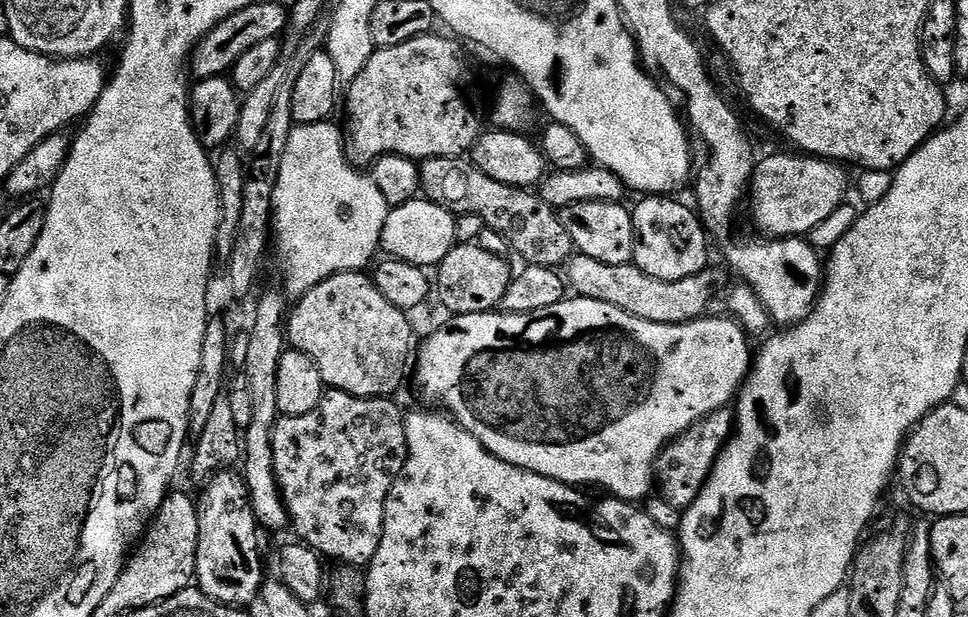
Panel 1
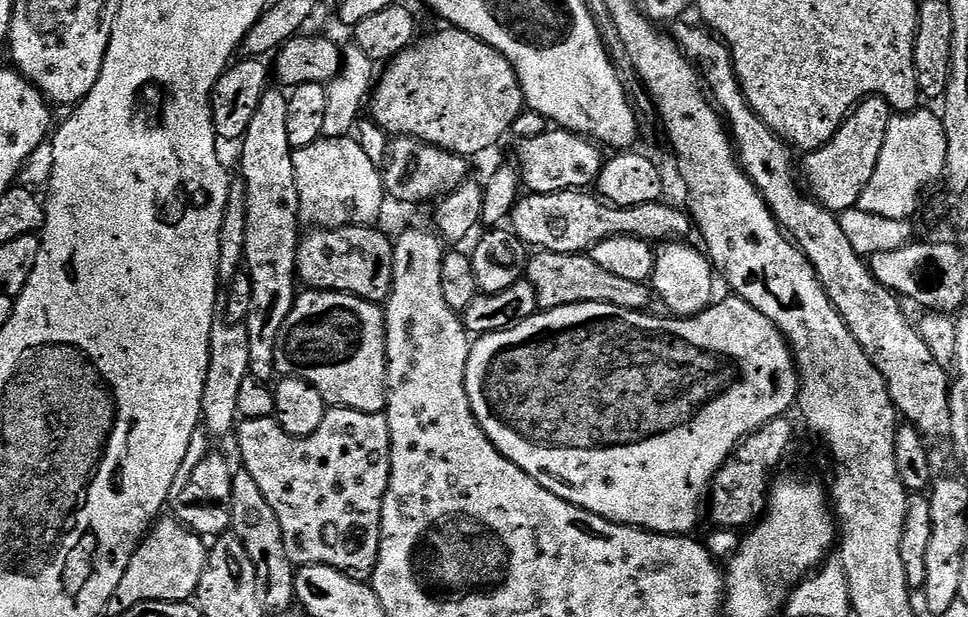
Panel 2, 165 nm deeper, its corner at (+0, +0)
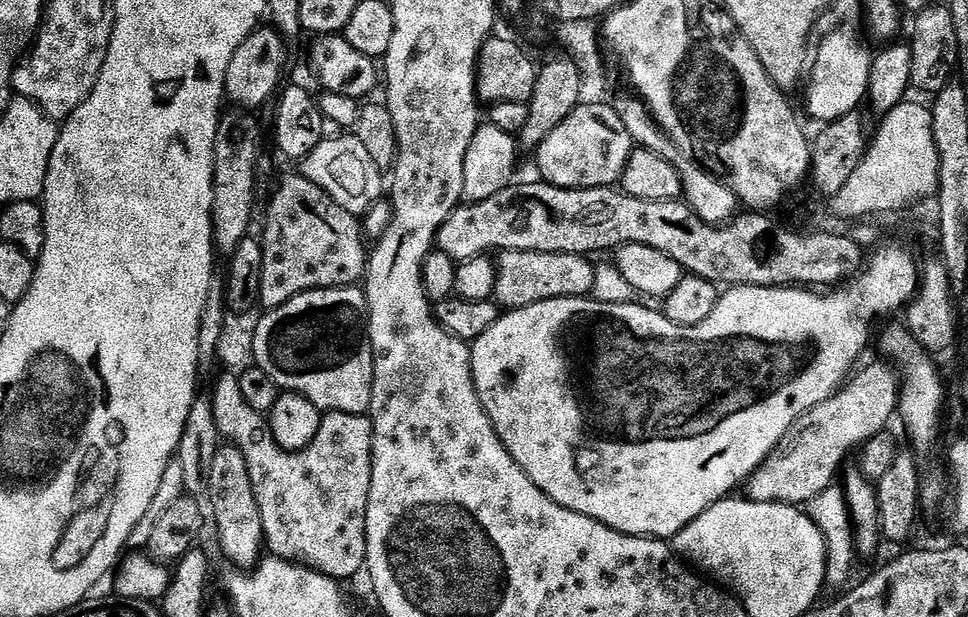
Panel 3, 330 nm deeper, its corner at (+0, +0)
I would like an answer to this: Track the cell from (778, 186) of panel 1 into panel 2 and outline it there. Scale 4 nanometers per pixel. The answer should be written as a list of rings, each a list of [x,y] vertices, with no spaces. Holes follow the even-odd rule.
[[[881,96],[865,97],[845,117],[839,130],[826,144],[805,155],[807,157],[804,164],[802,160],[802,176],[813,199],[837,214],[857,205],[874,174],[891,117],[892,109]]]

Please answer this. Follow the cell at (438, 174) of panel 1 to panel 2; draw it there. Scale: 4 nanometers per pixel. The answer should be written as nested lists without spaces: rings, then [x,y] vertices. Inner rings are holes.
[[[397,135],[388,145],[388,157],[382,165],[384,190],[389,197],[404,204],[418,204],[422,200],[443,197],[459,188],[469,179],[469,161],[454,152],[445,152],[435,146],[426,146],[423,140],[414,136]]]

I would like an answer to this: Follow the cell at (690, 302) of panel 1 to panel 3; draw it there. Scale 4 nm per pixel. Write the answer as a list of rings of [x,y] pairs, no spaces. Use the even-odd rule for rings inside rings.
[[[502,252],[496,260],[494,300],[501,309],[511,310],[534,306],[543,300],[571,296],[587,297],[596,284],[596,272],[588,256],[565,252]]]

